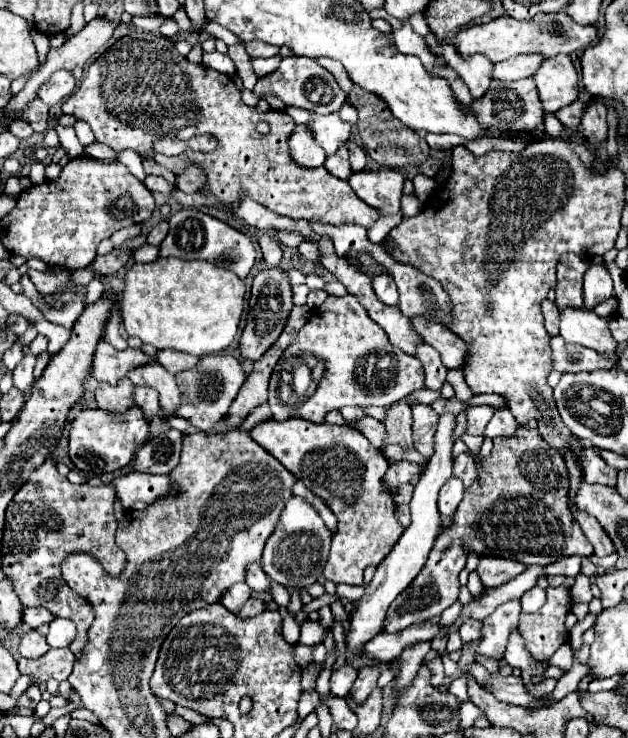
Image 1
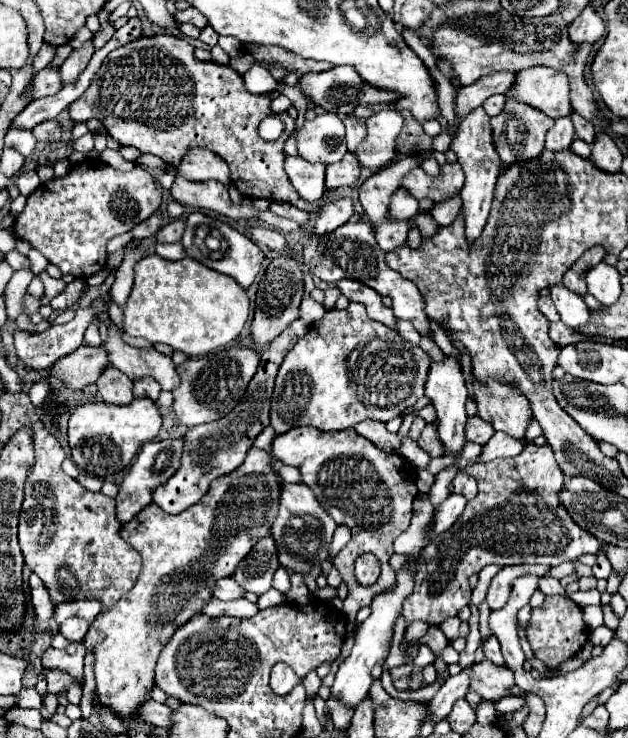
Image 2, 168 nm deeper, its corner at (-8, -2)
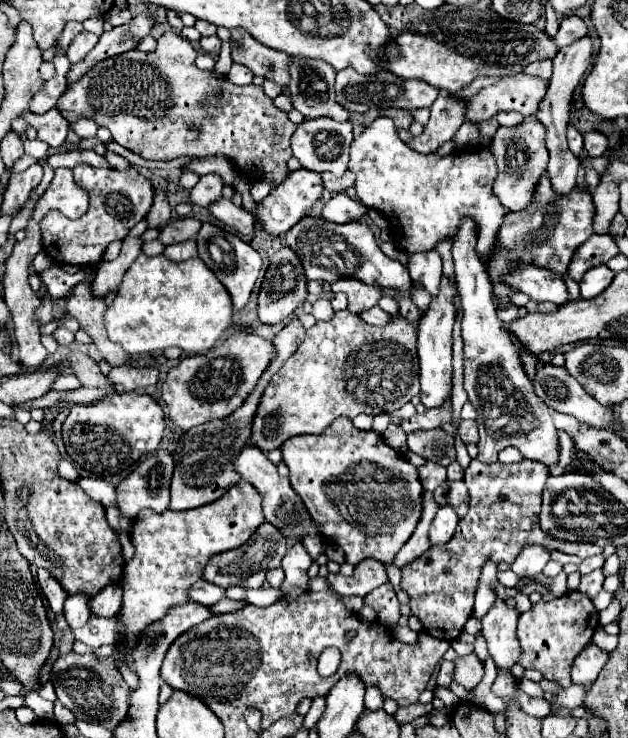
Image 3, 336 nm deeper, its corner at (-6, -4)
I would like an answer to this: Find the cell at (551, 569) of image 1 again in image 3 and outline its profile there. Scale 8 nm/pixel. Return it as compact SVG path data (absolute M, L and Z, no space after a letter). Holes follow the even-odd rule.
M595 569L593 573L589 575L583 575L581 577L581 585L579 585L579 591L589 595L591 599L603 589L603 581L605 581L605 575L603 575L603 569Z

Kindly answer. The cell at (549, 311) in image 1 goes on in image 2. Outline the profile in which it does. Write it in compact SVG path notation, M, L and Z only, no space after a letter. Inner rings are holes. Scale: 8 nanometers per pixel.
M543 295L543 297L541 297L539 309L541 309L541 313L543 313L551 323L557 323L557 321L559 321L559 313L557 313L557 309L555 309L555 305L553 305L553 301L551 301L549 295Z

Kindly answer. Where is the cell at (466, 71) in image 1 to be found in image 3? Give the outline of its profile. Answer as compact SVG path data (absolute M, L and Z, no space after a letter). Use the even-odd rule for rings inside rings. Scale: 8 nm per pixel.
M499 113L499 115L495 115L495 119L505 127L513 127L513 125L523 123L525 117L521 113Z

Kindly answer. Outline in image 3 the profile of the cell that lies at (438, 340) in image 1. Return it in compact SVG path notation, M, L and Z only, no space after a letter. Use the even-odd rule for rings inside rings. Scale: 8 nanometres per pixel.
M303 217L295 227L291 227L285 235L285 243L295 255L301 259L307 279L323 279L323 281L337 281L337 279L361 279L363 283L373 283L379 289L393 287L401 295L409 297L411 277L399 261L389 259L377 245L371 229L365 223L329 223L317 217Z

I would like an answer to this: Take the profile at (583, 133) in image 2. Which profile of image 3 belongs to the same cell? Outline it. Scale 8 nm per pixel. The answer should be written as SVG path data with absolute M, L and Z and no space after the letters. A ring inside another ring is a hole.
M585 133L585 153L589 157L603 157L607 153L607 137L603 133Z

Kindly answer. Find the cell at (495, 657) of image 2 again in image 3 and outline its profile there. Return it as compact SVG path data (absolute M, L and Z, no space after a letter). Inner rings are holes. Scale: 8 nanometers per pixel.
M519 691L519 697L517 697L517 699L519 699L519 703L521 703L521 709L523 709L527 715L533 715L533 717L539 717L539 719L551 715L551 703L549 703L547 699L543 699L543 697L533 699L533 697L529 697L529 695L525 695L525 693Z

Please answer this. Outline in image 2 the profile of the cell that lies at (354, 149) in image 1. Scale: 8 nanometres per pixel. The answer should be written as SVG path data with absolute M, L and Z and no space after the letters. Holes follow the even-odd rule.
M343 117L343 121L345 121L345 127L347 127L347 149L349 151L355 151L357 145L363 143L363 139L367 137L365 125L359 125L357 121L347 119L347 117Z

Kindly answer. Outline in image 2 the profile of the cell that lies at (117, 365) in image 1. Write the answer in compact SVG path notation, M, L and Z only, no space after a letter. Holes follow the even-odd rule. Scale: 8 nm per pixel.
M81 345L75 353L61 357L49 371L51 381L61 381L67 389L83 389L87 383L95 383L103 369L111 367L105 347Z

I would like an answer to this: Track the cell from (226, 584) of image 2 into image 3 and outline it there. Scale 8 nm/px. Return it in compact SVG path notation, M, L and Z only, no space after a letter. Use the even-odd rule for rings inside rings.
M203 579L193 583L193 587L189 589L189 599L199 605L213 605L223 597L225 597L225 589L211 585L211 583L205 583Z

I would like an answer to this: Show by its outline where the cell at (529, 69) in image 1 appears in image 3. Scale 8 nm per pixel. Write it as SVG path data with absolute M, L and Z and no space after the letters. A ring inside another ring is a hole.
M439 95L431 107L431 119L425 125L425 131L419 137L409 141L409 147L417 153L429 155L435 153L445 141L449 141L461 123L465 121L465 103L455 97Z

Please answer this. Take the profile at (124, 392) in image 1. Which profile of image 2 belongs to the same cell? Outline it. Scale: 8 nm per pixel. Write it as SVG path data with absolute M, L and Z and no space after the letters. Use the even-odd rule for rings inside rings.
M109 367L105 373L101 373L97 389L105 403L129 405L133 401L133 381L115 367Z

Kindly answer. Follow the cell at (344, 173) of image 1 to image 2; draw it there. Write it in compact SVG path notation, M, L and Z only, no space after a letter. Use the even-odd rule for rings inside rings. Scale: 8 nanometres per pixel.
M347 153L341 161L327 165L327 189L355 185L357 179L359 179L359 161L353 153Z

